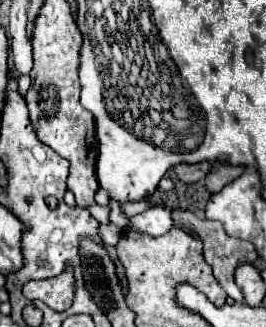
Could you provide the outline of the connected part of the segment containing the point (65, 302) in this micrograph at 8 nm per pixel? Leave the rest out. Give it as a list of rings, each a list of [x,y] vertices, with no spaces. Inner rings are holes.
[[[66,266],[66,270],[50,280],[36,280],[24,286],[24,296],[28,300],[42,300],[54,310],[66,310],[74,300],[74,270]]]

